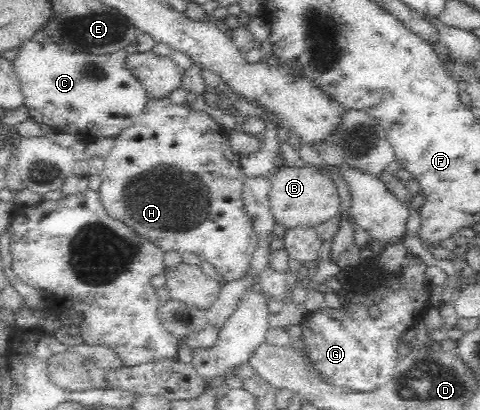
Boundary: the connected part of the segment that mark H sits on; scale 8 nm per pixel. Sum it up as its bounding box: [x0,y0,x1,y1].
[98,99,256,282]

